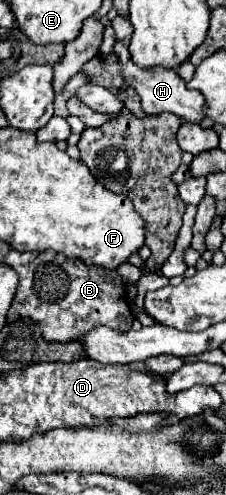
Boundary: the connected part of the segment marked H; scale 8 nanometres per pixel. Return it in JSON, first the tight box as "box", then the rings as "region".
{"box":[113,16,205,122],"region":[[[117,16],[113,20],[113,28],[115,28],[115,36],[117,36],[117,42],[115,42],[115,52],[119,54],[119,64],[123,68],[123,76],[125,76],[125,82],[131,84],[137,94],[141,96],[141,104],[143,104],[143,110],[145,114],[161,114],[161,112],[171,112],[179,118],[183,118],[185,122],[201,122],[205,118],[205,100],[203,100],[203,94],[201,92],[195,92],[195,90],[189,90],[185,86],[185,82],[179,78],[179,74],[175,70],[165,70],[165,68],[137,68],[137,64],[133,64],[131,56],[129,56],[129,40],[131,40],[131,22],[127,16]]]}

